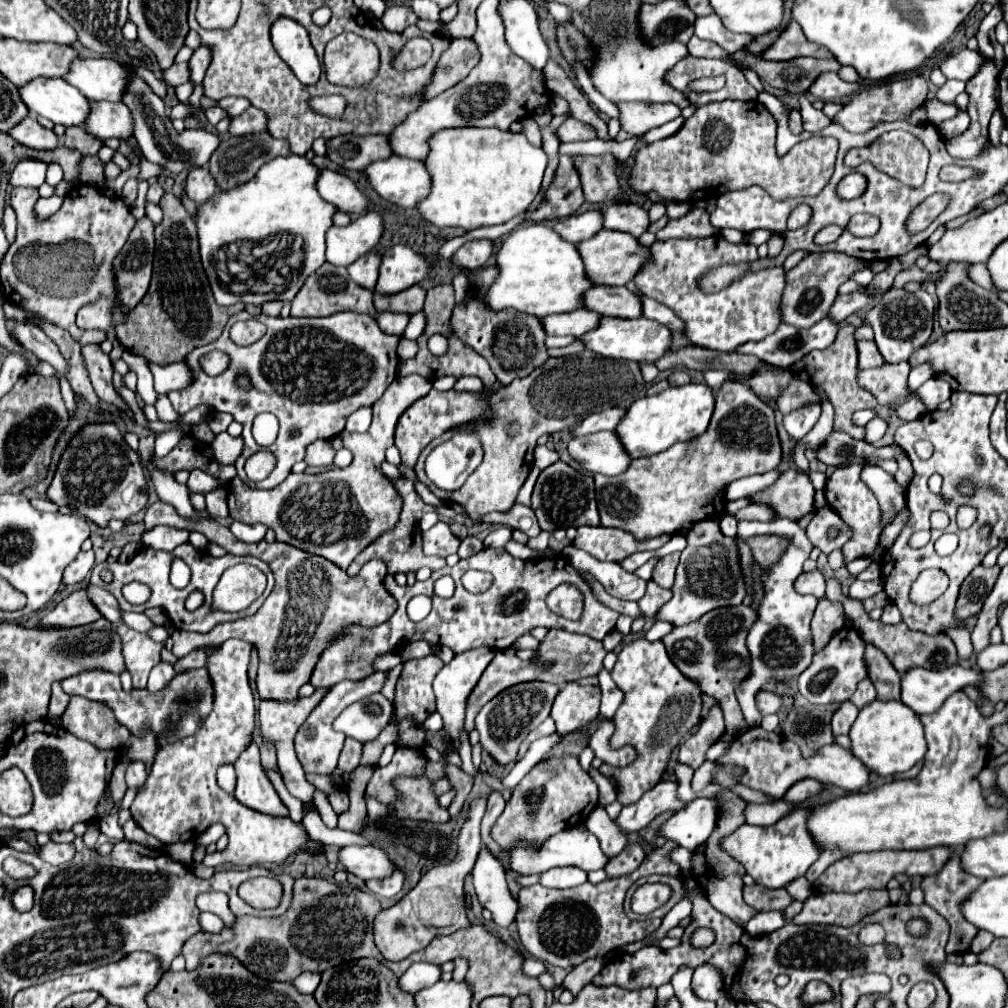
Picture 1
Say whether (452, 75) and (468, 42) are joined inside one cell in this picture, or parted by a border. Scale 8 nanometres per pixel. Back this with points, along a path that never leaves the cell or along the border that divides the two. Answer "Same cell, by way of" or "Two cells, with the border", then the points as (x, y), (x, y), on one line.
Same cell, by way of (454, 58)

